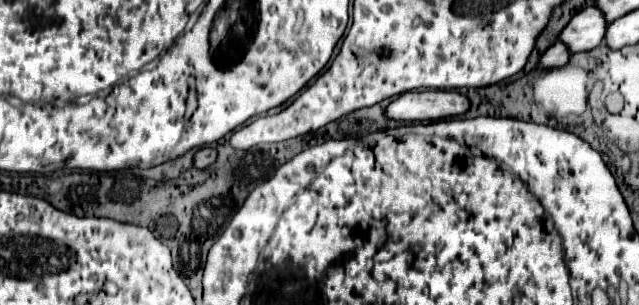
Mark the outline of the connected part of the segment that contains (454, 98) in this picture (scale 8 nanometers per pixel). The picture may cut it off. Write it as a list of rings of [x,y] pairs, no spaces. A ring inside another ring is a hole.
[[[422,90],[406,92],[396,98],[386,114],[394,120],[406,122],[426,122],[442,120],[452,116],[462,116],[470,110],[470,100],[466,94],[456,90]]]

